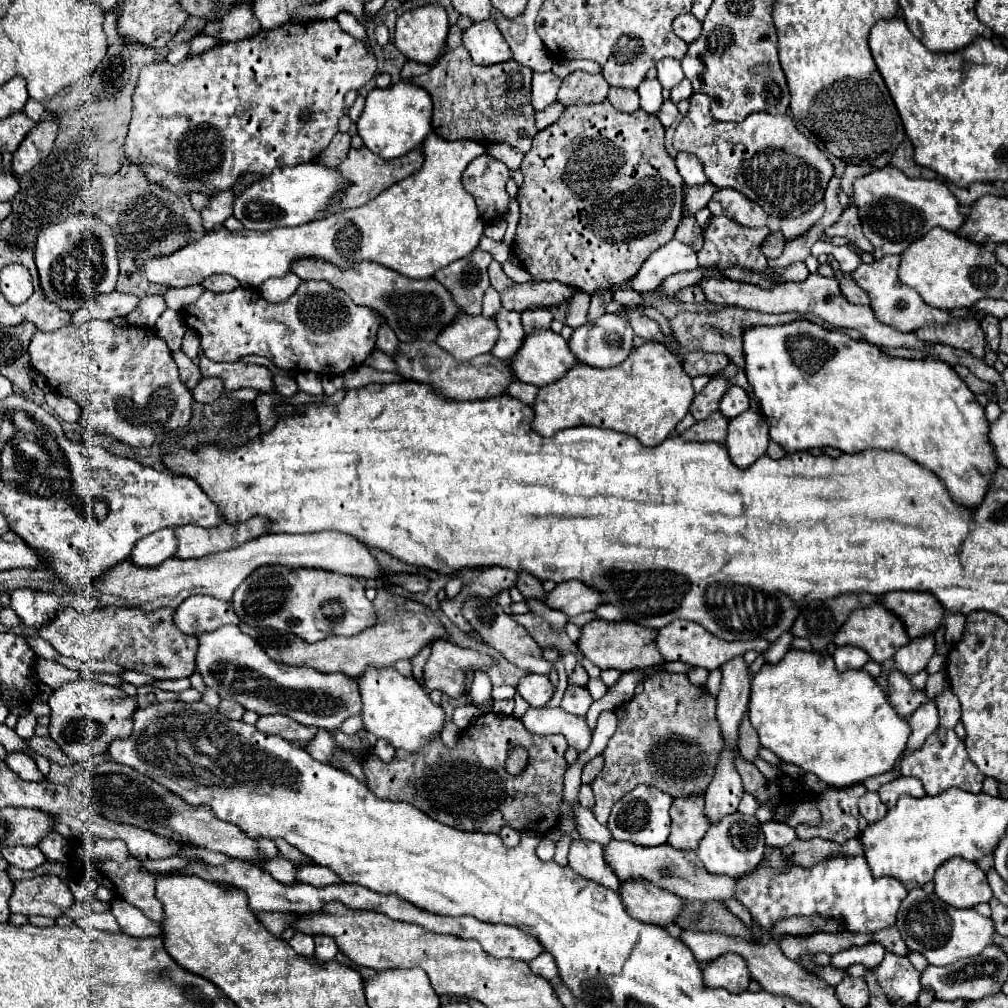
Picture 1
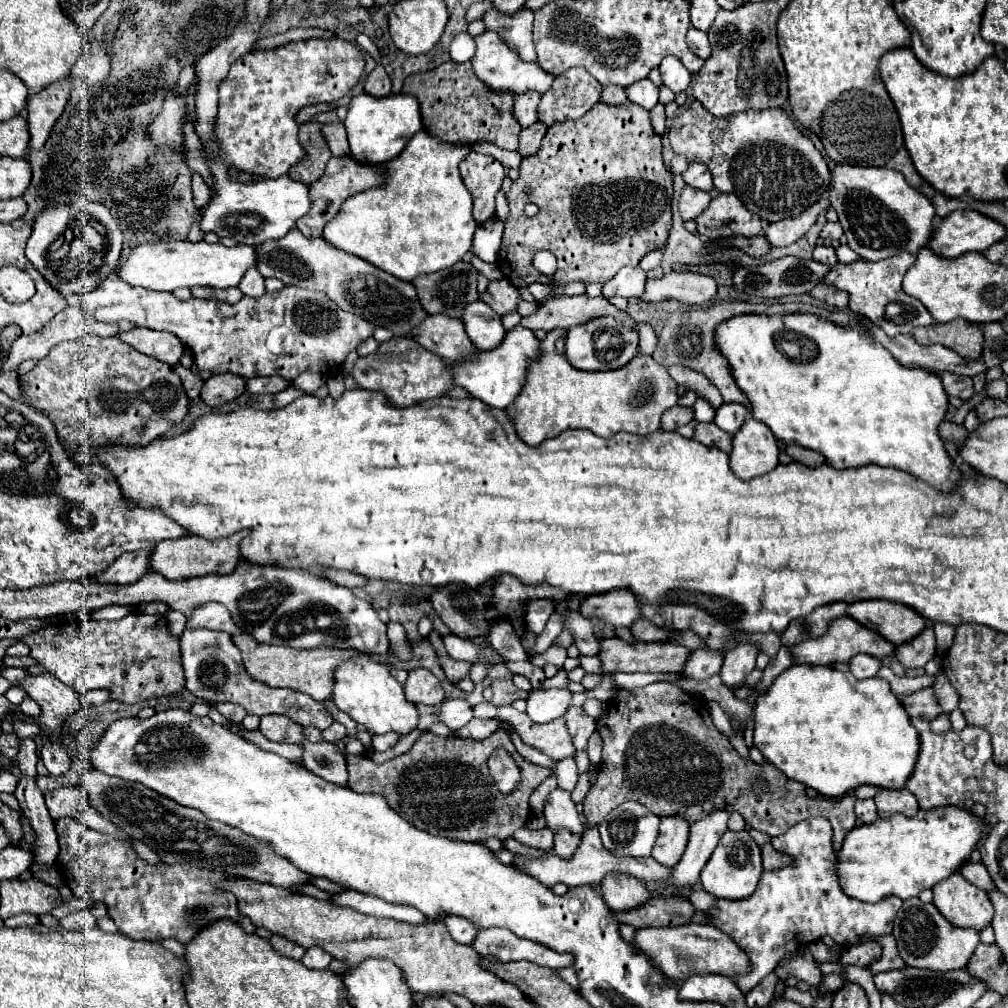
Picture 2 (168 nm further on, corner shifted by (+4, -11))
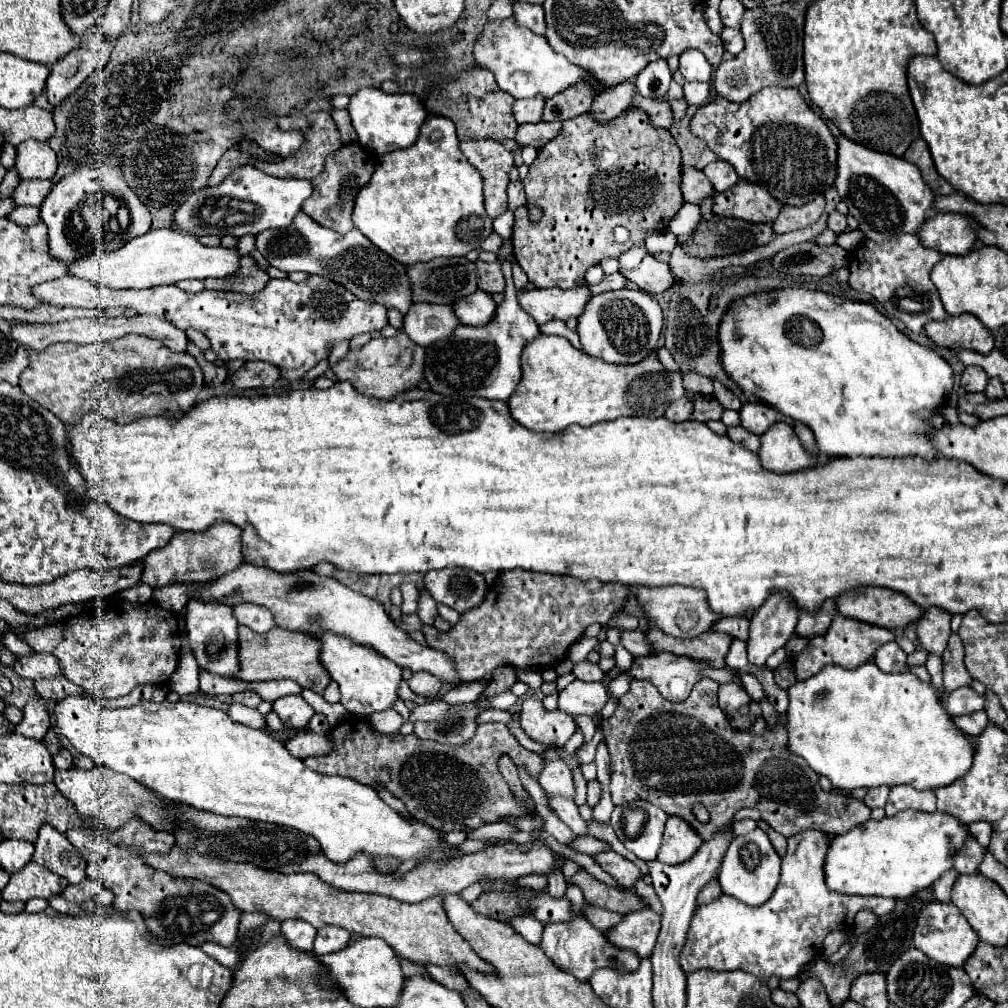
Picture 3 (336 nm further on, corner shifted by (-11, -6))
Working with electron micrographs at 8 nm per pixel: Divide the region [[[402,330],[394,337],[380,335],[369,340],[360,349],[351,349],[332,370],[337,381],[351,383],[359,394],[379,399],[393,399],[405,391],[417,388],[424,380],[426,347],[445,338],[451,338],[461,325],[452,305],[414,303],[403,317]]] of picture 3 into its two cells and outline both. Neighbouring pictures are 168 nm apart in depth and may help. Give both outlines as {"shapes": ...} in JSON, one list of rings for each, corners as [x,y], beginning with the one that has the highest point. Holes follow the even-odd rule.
{"shapes":[[[[414,303],[403,319],[402,330],[423,348],[451,338],[461,325],[452,305],[444,304]]],[[[397,330],[397,334],[390,338],[378,335],[370,339],[363,348],[351,349],[346,354],[332,370],[337,381],[351,383],[359,394],[379,399],[393,399],[396,395],[417,388],[424,380],[426,348],[412,342],[403,330]]]]}

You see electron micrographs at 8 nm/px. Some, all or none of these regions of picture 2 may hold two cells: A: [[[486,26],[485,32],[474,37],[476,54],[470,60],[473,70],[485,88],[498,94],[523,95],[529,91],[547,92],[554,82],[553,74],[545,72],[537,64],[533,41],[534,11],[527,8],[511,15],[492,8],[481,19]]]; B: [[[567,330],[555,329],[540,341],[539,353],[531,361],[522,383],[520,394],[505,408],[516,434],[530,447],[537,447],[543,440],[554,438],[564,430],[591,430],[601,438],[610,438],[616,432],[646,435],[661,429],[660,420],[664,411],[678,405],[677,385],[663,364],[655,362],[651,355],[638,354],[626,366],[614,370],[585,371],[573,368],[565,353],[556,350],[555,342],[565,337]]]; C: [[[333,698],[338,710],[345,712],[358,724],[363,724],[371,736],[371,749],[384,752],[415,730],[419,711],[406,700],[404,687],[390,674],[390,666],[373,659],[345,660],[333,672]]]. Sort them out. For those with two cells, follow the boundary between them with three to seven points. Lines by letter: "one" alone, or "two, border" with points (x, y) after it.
A: two, border (486, 30), (492, 29), (495, 31), (523, 59), (536, 61)
B: one
C: two, border (372, 733), (382, 734), (393, 730), (403, 735)

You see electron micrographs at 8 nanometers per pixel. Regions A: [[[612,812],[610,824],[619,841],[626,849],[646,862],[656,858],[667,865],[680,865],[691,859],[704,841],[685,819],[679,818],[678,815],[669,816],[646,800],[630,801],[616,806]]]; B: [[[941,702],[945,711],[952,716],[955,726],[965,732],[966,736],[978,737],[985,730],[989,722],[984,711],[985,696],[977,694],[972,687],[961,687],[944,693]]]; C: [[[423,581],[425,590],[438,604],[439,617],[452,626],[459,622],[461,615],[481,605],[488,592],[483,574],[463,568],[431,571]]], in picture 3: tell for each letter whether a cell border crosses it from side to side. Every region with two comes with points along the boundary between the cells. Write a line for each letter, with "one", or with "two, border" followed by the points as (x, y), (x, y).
A: two, border (670, 816), (664, 824), (662, 842), (659, 845), (656, 858)
B: two, border (983, 710), (979, 709), (972, 713), (958, 714), (952, 717)
C: two, border (438, 604), (446, 604), (460, 615)

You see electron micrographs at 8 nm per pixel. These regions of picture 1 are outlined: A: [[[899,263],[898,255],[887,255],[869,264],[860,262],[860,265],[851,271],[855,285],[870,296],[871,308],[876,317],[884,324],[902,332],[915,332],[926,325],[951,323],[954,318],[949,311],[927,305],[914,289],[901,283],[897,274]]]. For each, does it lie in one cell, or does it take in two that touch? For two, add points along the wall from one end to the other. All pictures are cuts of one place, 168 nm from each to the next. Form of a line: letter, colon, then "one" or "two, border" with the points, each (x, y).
A: one

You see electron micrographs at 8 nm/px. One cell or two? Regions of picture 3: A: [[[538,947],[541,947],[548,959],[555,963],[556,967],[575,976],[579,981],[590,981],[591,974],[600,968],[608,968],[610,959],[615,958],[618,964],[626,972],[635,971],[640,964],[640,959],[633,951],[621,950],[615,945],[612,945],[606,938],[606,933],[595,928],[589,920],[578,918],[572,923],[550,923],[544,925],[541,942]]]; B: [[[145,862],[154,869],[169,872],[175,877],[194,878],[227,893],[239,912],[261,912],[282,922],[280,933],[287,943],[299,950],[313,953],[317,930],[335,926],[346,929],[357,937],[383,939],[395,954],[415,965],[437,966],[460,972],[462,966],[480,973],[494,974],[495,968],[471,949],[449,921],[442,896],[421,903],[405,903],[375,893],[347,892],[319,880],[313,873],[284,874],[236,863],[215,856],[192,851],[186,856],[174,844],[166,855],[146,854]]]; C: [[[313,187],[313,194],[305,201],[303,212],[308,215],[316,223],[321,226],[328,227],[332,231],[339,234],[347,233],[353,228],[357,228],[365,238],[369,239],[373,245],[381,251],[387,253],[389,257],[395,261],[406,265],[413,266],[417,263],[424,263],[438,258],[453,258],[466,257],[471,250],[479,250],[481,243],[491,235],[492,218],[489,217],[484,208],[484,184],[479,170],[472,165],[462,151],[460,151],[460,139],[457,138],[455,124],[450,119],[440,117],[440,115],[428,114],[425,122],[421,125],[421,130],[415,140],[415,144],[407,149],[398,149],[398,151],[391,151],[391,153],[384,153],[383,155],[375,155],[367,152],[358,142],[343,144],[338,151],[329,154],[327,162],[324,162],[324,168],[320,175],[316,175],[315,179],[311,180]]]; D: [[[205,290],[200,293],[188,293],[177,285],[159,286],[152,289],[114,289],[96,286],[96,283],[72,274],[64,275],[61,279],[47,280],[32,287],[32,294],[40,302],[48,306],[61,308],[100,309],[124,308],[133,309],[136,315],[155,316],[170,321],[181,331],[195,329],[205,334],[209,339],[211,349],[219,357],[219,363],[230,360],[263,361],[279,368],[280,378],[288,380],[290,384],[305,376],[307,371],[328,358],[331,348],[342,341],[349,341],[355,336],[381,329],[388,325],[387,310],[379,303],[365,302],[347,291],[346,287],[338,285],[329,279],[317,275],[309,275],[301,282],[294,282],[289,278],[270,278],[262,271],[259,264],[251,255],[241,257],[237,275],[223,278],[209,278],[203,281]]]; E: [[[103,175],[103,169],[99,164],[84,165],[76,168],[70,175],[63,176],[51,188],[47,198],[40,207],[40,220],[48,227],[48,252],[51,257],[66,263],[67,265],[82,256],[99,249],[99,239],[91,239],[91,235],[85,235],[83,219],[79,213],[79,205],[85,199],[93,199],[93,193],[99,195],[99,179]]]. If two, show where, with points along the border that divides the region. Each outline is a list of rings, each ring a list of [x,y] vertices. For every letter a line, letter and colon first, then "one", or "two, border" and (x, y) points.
A: one
B: two, border (282, 922), (288, 918), (300, 918), (306, 920), (316, 930)
C: two, border (375, 157), (373, 173), (355, 195), (351, 206), (351, 220), (354, 227)
D: two, border (270, 278), (260, 290), (251, 293), (205, 289)
E: one

